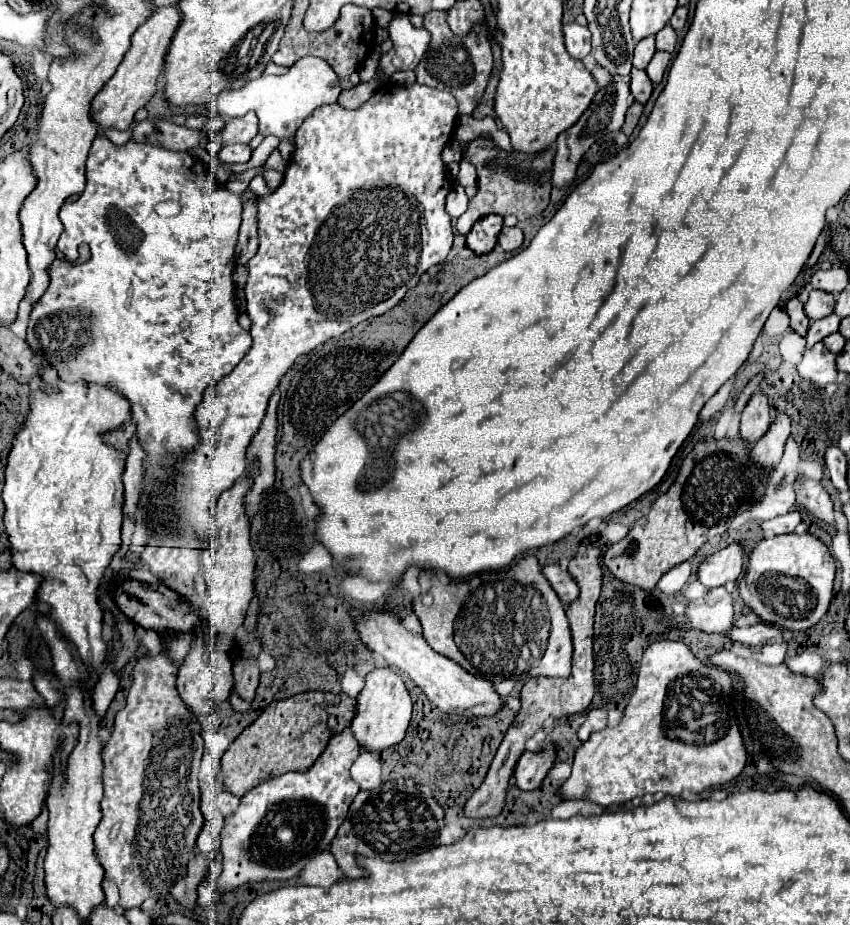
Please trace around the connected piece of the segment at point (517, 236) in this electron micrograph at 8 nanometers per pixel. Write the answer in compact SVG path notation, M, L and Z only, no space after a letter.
M515 226L515 228L503 228L501 234L499 234L499 246L507 252L513 252L517 248L521 248L523 244L523 232Z

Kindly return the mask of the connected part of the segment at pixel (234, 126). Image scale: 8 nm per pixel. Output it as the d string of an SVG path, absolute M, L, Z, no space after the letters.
M247 112L245 116L233 118L227 122L221 132L221 138L223 138L223 144L233 144L233 142L249 144L257 136L257 130L259 130L259 122L255 112Z

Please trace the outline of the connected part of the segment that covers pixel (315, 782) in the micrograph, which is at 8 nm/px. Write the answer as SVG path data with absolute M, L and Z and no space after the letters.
M347 730L333 734L323 754L307 772L287 772L253 786L239 798L237 812L225 818L220 833L222 872L217 880L220 893L245 882L287 880L323 852L343 824L359 786L351 778L351 764L359 756L359 742Z

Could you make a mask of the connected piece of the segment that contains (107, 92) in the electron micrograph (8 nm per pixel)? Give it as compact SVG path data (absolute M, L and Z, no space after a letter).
M177 4L173 6L159 6L151 12L149 20L145 20L131 38L131 48L127 50L123 62L119 64L113 78L105 84L105 88L95 96L91 114L99 124L99 134L105 132L105 128L115 126L119 130L125 130L133 124L133 114L149 102L149 98L157 92L157 82L163 72L165 54L169 50L169 44L173 40L173 34L177 32L177 26L181 24L181 12Z

